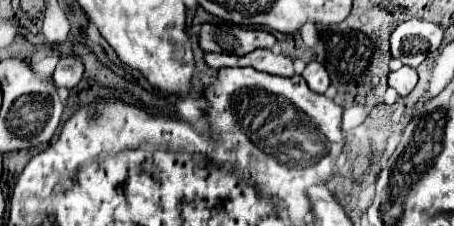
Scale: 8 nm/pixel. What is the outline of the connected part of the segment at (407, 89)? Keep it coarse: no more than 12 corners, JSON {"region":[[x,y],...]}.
{"region":[[410,66],[390,72],[388,86],[408,96],[418,82]]}

